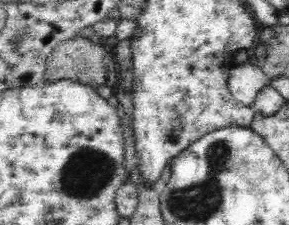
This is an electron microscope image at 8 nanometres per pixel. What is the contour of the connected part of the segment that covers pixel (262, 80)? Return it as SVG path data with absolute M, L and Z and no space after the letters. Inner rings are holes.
M252 59L246 63L240 63L240 65L234 63L234 67L230 69L228 87L240 105L252 107L258 91L266 85L270 87L272 79Z

